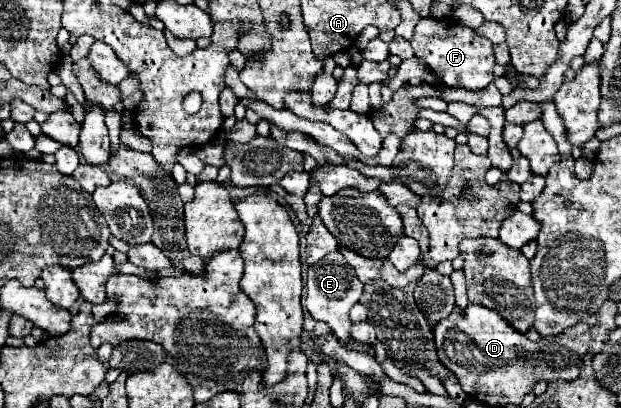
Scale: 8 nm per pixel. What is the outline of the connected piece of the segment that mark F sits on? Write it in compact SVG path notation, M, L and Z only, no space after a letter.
M453 18L419 20L411 38L411 46L415 56L435 72L435 76L441 80L445 88L483 90L487 88L487 84L493 82L493 66L495 66L493 44L485 36L475 34L471 28L453 22Z

